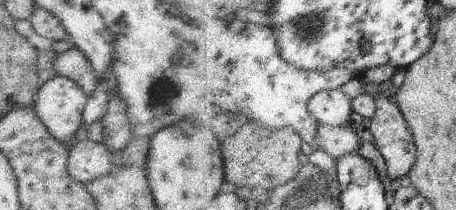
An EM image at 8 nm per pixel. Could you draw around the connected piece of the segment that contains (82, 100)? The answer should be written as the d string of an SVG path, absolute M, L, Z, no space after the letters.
M57 74L40 86L34 102L35 115L44 123L46 130L66 145L83 124L82 112L88 97L76 81Z

